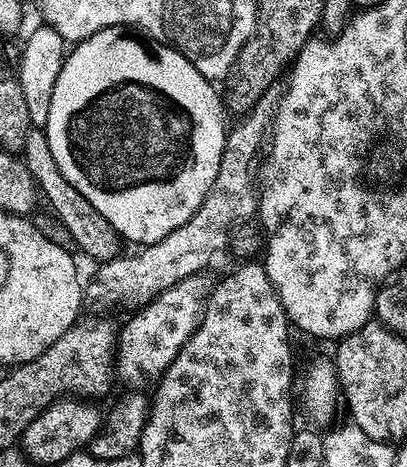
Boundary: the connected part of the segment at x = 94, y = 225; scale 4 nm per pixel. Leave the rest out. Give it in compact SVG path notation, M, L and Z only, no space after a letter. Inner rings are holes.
M46 130L28 131L21 158L31 176L34 177L35 185L39 188L45 203L47 199L50 213L67 231L67 239L75 242L89 258L95 259L94 261L116 258L121 251L119 248L120 236L116 235L113 225L109 225L109 221L105 221L105 217L101 217L101 213L97 213L97 209L93 209L93 205L89 205L89 201L85 201L85 197L81 197L81 193L77 193L77 189L67 180L65 173L61 173L61 169L57 169L57 160L53 157L53 149L49 149L49 137Z

